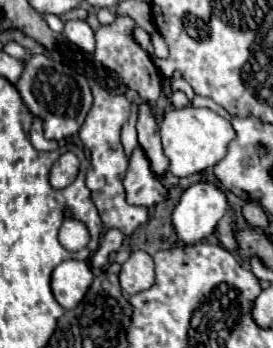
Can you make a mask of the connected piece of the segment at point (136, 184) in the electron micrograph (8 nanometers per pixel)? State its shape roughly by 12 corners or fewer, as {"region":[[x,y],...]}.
{"region":[[140,146],[130,156],[128,202],[154,206],[168,196]]}

